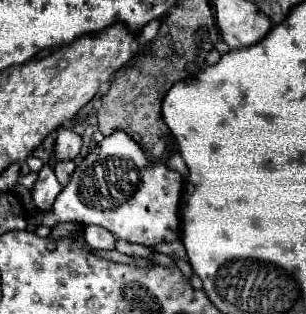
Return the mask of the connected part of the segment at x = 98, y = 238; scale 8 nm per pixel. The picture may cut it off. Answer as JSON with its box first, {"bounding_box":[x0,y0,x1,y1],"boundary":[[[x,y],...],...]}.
{"bounding_box":[85,225,117,249],"boundary":[[[89,225],[85,227],[85,243],[91,249],[113,249],[113,239],[117,239],[113,233],[105,231],[103,227]]]}

